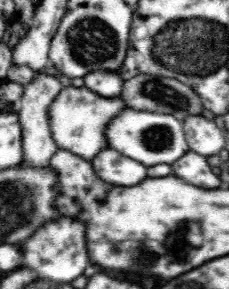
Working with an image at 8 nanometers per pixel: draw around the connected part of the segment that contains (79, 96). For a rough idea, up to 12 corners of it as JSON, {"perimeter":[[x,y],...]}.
{"perimeter":[[63,87],[49,112],[61,149],[92,162],[109,149],[122,95]]}

